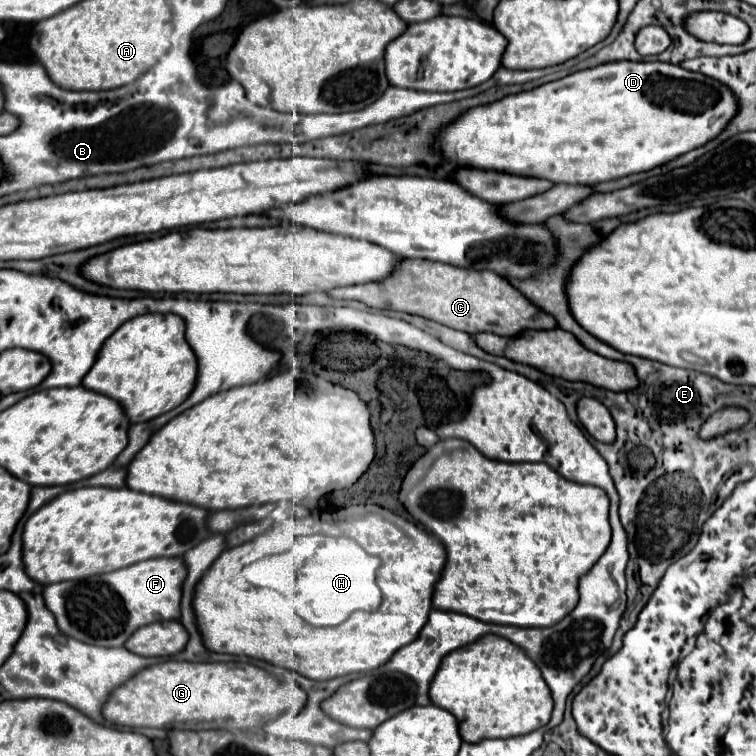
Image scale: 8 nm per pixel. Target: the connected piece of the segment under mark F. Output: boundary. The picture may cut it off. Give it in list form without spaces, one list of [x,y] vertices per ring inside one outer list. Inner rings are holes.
[[[153,558],[95,578],[49,584],[43,590],[43,598],[47,608],[53,612],[61,632],[87,644],[111,648],[123,646],[125,640],[141,626],[163,620],[179,620],[181,586],[185,582],[185,576],[187,568],[181,558]],[[91,614],[95,614],[95,622],[91,620]],[[91,622],[93,632],[89,628]]]

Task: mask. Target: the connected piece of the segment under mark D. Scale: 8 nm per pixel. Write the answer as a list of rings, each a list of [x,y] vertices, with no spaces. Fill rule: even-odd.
[[[607,62],[579,70],[535,90],[505,96],[489,106],[465,112],[437,138],[437,150],[445,160],[467,168],[513,172],[519,176],[547,178],[555,184],[599,184],[663,166],[717,138],[729,120],[737,116],[739,104],[733,92],[699,72],[667,62]]]

